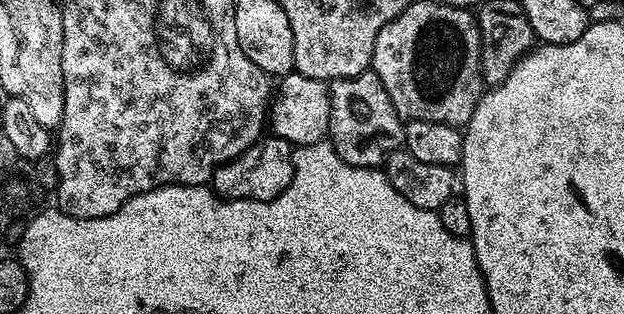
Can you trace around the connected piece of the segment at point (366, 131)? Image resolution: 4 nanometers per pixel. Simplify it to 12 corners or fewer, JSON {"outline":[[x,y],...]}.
{"outline":[[373,70],[335,79],[328,142],[381,168],[404,120]]}

